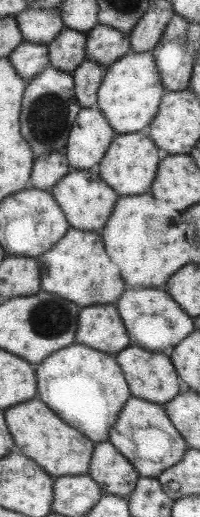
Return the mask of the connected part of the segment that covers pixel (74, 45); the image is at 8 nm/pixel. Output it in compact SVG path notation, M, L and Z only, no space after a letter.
M63 28L47 44L48 64L72 74L85 59L85 35L86 33Z

